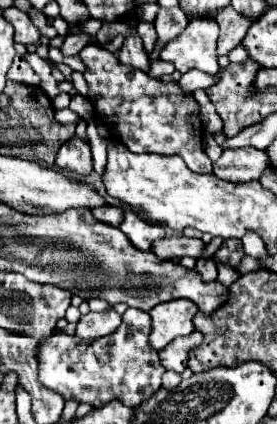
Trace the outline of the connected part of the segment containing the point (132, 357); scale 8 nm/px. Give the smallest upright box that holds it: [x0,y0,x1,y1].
[37,309,165,407]

